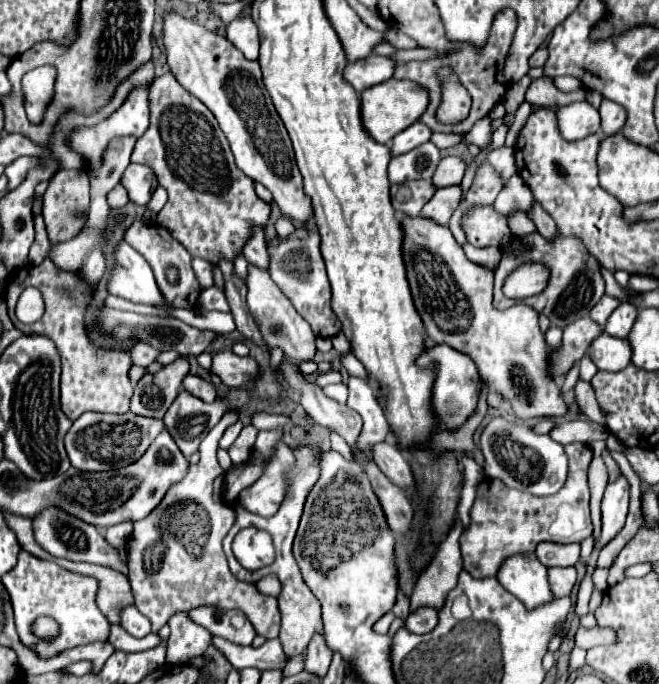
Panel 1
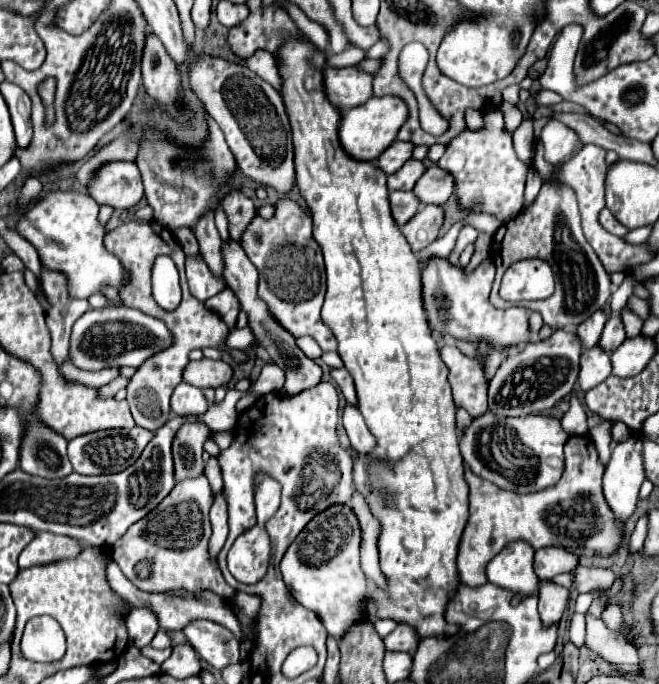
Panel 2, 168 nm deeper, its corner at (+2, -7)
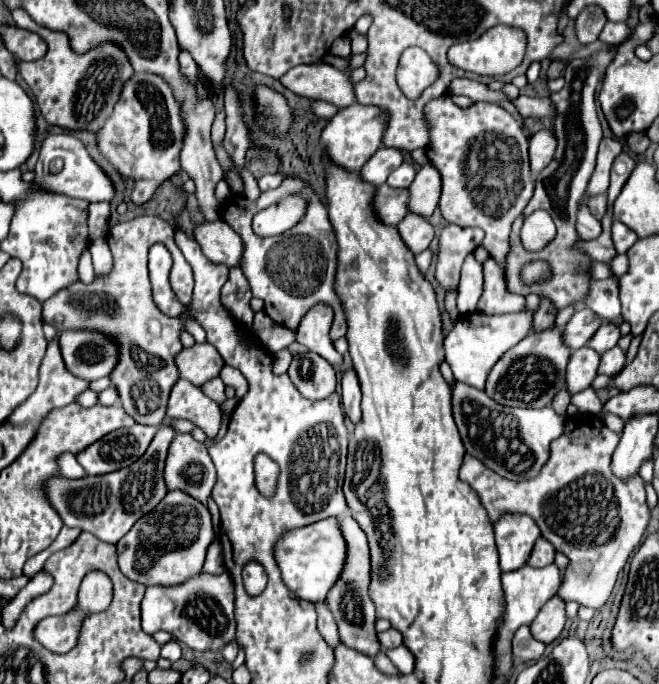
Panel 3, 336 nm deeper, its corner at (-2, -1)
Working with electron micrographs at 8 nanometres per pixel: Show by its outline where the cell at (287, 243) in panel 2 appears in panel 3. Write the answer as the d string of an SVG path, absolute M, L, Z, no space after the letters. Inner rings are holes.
M284 178L282 184L274 190L262 192L262 196L252 202L246 196L232 194L224 204L222 204L222 220L228 222L244 240L244 260L242 260L242 272L248 278L248 284L252 288L252 296L260 298L264 302L264 312L276 322L286 328L296 328L300 324L300 316L312 308L312 304L326 302L334 310L332 318L332 328L330 336L332 342L342 338L346 334L346 320L342 306L334 294L334 274L336 274L336 238L328 220L328 212L318 200L318 196L312 192L310 186L306 186L302 180L292 180ZM284 196L308 196L308 208L302 220L292 226L288 232L280 236L270 236L270 238L258 238L252 232L252 216L260 212L262 208L268 208L276 202L280 202Z

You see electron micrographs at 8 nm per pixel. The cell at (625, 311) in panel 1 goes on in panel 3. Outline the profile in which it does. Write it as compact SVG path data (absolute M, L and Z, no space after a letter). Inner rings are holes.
M602 324L598 328L598 332L592 336L592 340L588 342L588 346L602 354L602 352L610 350L612 346L616 346L618 340L620 340L620 328L616 324Z

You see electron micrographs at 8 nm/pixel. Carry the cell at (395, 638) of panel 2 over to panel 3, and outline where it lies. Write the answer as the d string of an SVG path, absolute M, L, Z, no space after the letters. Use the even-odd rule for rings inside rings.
M390 628L382 634L378 634L378 638L380 638L380 644L382 644L382 650L396 648L396 646L404 644L404 636L400 636L400 632L396 632L396 628Z

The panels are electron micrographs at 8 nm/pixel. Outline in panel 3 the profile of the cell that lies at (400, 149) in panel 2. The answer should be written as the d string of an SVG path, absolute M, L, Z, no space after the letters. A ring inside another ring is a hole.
M380 146L376 150L376 154L362 166L360 176L376 186L384 184L386 178L390 176L392 170L396 170L400 164L404 162L402 152L396 148L388 148L388 146Z

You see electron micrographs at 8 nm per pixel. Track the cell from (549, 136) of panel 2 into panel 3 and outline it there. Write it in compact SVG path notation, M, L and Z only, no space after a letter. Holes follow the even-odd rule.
M544 128L530 138L530 168L536 176L542 168L546 168L556 154L556 136L552 136L552 128Z

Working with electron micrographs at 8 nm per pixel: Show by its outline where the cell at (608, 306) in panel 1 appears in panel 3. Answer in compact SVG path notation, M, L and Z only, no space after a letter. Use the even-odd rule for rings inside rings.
M580 308L574 312L574 316L570 318L570 322L564 328L564 342L572 350L578 350L588 344L588 338L592 338L592 334L600 326L602 326L600 320L596 320L596 316L592 316L592 312L588 312L588 308Z

